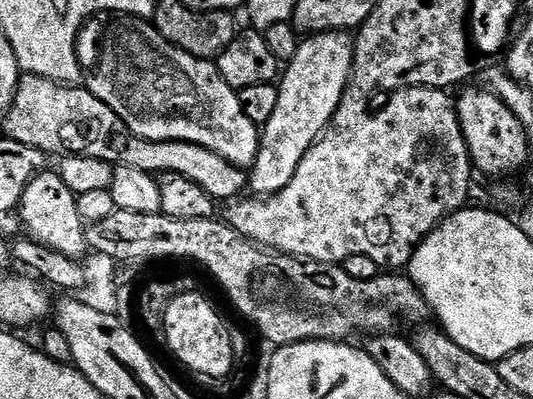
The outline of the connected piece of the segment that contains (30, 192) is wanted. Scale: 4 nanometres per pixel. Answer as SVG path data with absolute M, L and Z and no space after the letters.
M41 171L33 176L26 186L18 205L18 213L28 227L27 235L38 244L45 244L47 248L58 250L73 258L83 257L88 248L86 223L79 216L76 206L77 195L73 193L55 171Z

